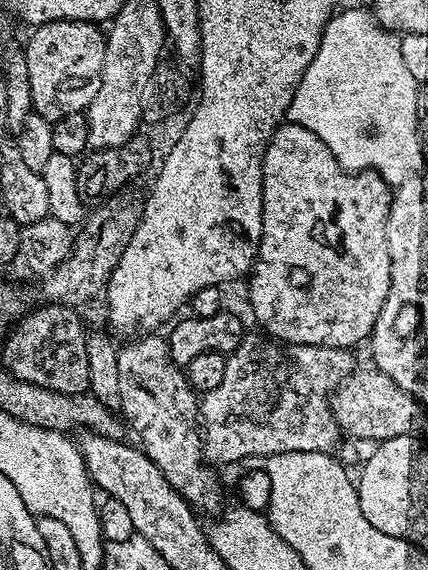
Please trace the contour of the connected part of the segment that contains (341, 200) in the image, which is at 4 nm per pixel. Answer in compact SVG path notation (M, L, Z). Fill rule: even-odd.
M288 121L281 124L269 138L265 156L261 158L261 192L263 193L263 221L261 222L261 243L257 246L257 258L253 270L247 276L249 283L249 307L257 318L260 330L266 336L283 343L306 343L320 347L356 348L356 343L364 344L373 331L375 321L379 317L379 309L383 309L383 301L387 299L391 283L391 257L387 253L387 235L385 222L389 216L389 205L393 202L393 191L384 175L370 169L368 171L344 171L335 161L331 149L311 133L311 129L303 129L303 125L295 125Z

